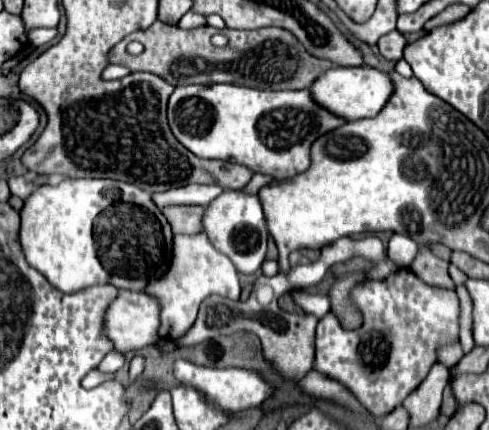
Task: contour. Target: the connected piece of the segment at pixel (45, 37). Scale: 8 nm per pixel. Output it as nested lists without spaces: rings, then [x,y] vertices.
[[[35,29],[35,31],[29,31],[29,43],[37,47],[43,43],[49,43],[55,35],[57,35],[57,29]]]

